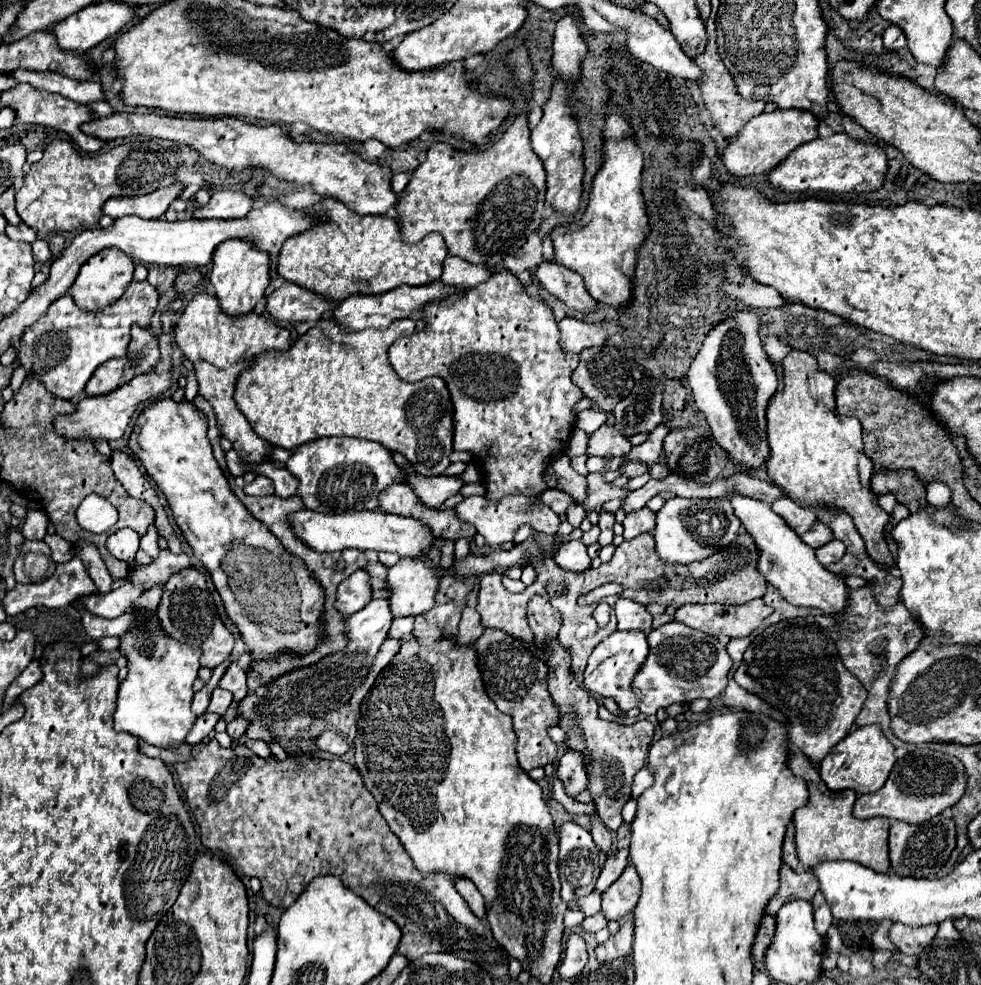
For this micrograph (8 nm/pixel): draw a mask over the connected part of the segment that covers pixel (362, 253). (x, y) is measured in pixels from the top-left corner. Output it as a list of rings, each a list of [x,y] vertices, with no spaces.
[[[326,199],[324,203],[314,205],[310,211],[320,211],[326,215],[326,219],[314,225],[310,231],[294,235],[284,241],[284,247],[278,257],[278,267],[276,267],[276,273],[282,279],[292,281],[300,287],[306,287],[318,293],[320,297],[336,303],[348,299],[350,295],[366,295],[366,293],[378,295],[378,293],[396,289],[400,285],[426,285],[440,279],[442,261],[448,255],[446,243],[440,233],[426,235],[418,245],[406,245],[400,239],[398,223],[386,215],[356,215],[336,199]]]

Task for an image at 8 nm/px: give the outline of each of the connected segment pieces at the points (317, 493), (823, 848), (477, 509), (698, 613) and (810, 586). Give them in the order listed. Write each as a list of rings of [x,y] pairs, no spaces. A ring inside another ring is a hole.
[[[324,437],[294,449],[286,469],[298,477],[300,499],[306,509],[320,513],[364,511],[378,507],[378,495],[394,483],[406,481],[406,475],[394,463],[392,453],[380,443],[354,437]],[[318,457],[318,465],[310,467],[310,459]]]
[[[818,789],[818,793],[812,793],[808,805],[794,811],[796,855],[806,869],[812,869],[822,861],[848,859],[848,861],[856,861],[864,867],[870,867],[878,873],[890,871],[888,831],[890,831],[892,823],[884,817],[856,819],[852,815],[854,801],[856,801],[854,791],[840,791],[840,793],[828,795]]]
[[[510,495],[500,499],[500,503],[492,503],[486,497],[466,497],[458,507],[456,513],[462,521],[470,523],[476,527],[476,531],[486,539],[486,543],[490,547],[498,547],[500,543],[512,541],[512,537],[516,535],[520,525],[530,525],[532,529],[536,529],[538,533],[548,533],[548,535],[556,535],[558,531],[558,515],[544,503],[540,503],[538,499],[528,499],[526,495]]]
[[[762,599],[748,601],[744,605],[682,605],[676,611],[674,621],[714,637],[726,635],[734,639],[754,633],[760,623],[772,613],[774,609],[764,605]]]
[[[738,493],[728,497],[736,517],[742,521],[744,529],[754,537],[754,541],[760,547],[760,561],[758,561],[758,571],[764,575],[764,579],[774,585],[780,595],[796,605],[796,607],[810,607],[818,609],[822,613],[842,613],[848,605],[848,585],[840,575],[834,575],[824,569],[816,561],[814,549],[808,547],[788,525],[782,517],[778,517],[768,503],[742,497]]]

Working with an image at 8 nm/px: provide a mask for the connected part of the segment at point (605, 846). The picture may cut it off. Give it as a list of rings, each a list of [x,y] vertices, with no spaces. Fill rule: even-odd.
[[[594,813],[592,817],[590,817],[590,821],[592,821],[592,837],[594,837],[594,843],[598,845],[598,849],[606,855],[608,851],[610,851],[610,847],[612,847],[612,835],[610,835],[610,831],[602,825],[602,821],[600,821],[600,817]]]

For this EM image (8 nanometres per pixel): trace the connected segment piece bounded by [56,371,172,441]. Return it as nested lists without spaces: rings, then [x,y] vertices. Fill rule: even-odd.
[[[172,371],[166,373],[144,373],[144,375],[136,375],[130,383],[118,387],[116,391],[108,393],[108,395],[100,395],[100,397],[84,397],[78,405],[76,405],[76,413],[72,415],[62,415],[60,419],[56,419],[56,431],[64,437],[70,439],[82,439],[82,437],[90,437],[90,439],[120,439],[132,419],[132,415],[140,409],[142,403],[146,403],[148,399],[156,399],[162,393],[166,393],[172,385]]]

